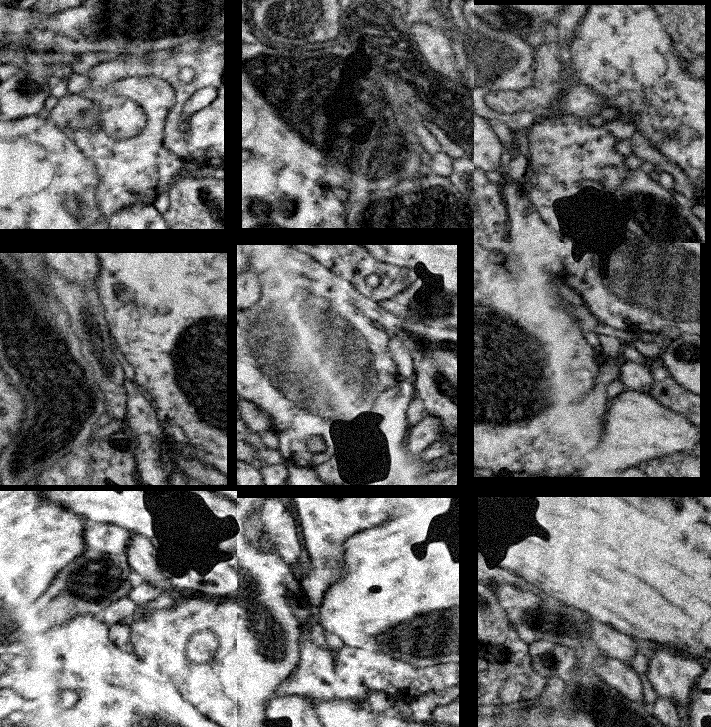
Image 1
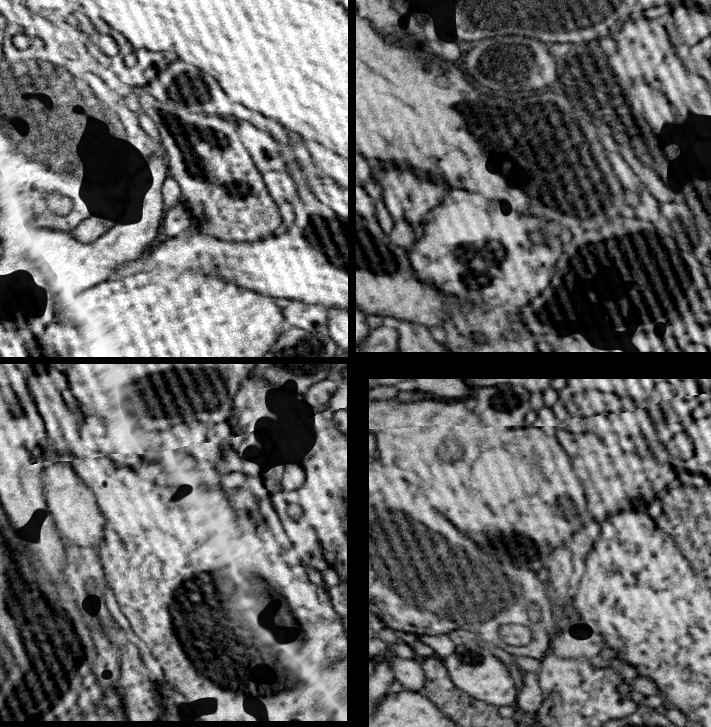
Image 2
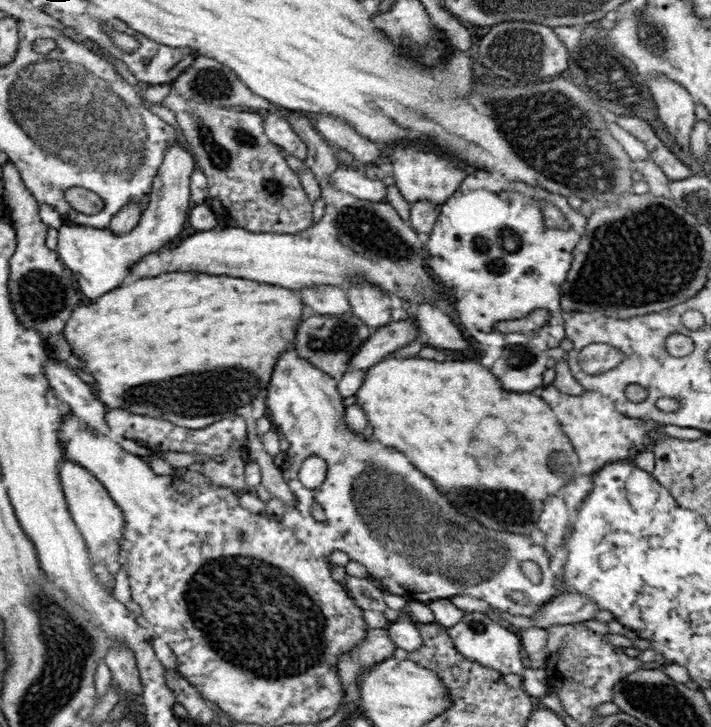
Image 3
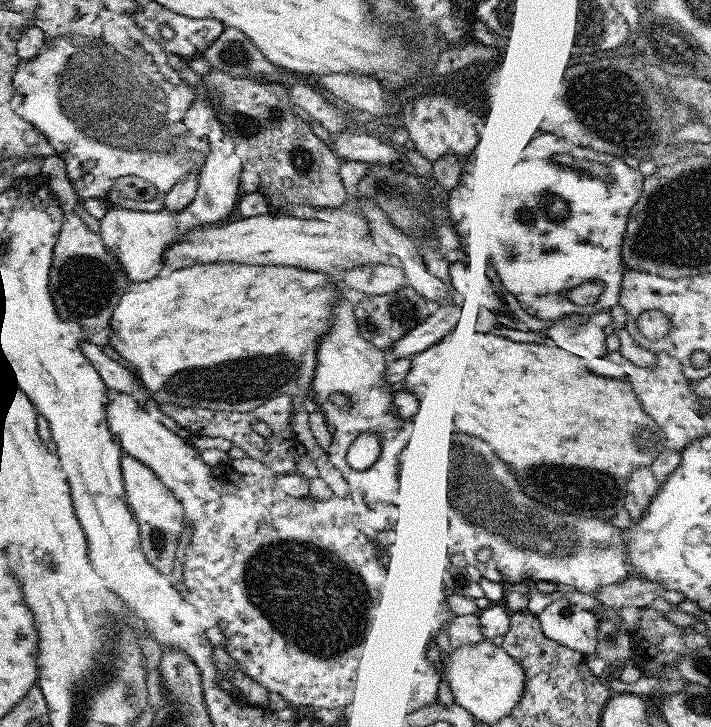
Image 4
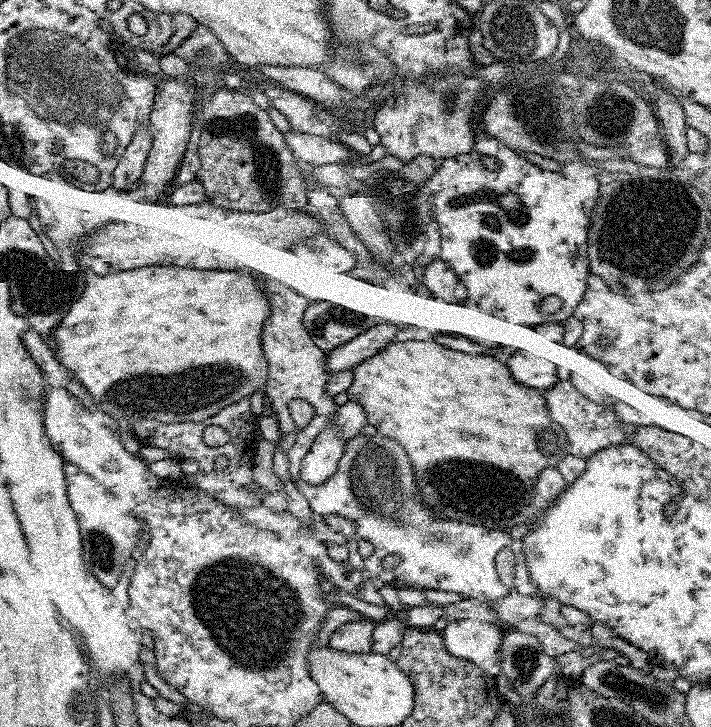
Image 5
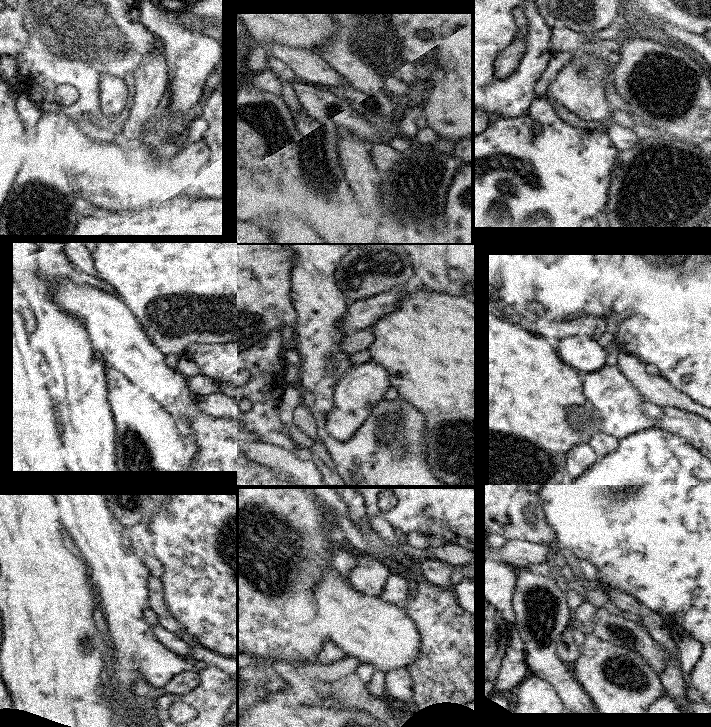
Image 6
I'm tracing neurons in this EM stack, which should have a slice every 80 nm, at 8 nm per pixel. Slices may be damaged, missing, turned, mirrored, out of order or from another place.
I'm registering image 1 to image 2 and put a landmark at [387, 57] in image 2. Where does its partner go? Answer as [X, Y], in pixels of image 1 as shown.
[642, 525]

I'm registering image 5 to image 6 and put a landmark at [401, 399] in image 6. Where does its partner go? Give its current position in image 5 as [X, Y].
[377, 438]

